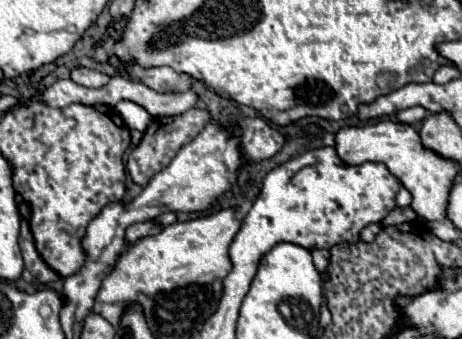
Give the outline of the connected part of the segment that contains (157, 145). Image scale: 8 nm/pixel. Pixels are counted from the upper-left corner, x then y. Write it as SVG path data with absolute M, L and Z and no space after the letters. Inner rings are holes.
M192 107L186 113L180 113L174 117L156 117L150 123L150 127L146 129L140 145L130 153L130 157L126 161L126 167L130 171L132 181L144 187L154 177L154 173L162 171L176 157L176 153L182 145L190 143L204 129L204 125L208 121L210 121L210 113L206 109L198 109L198 107Z

